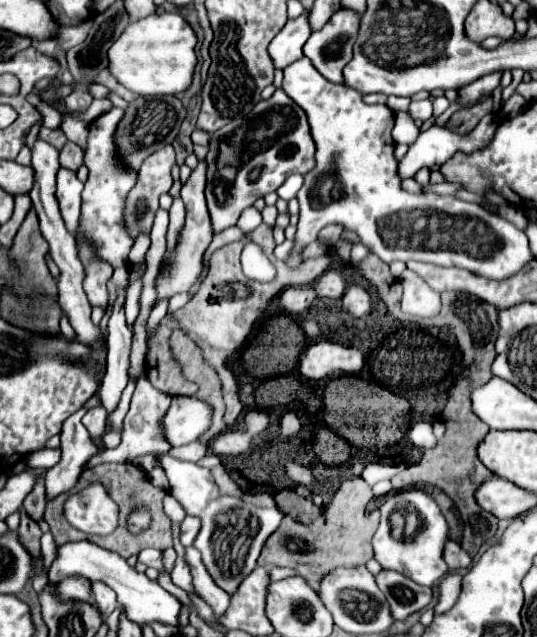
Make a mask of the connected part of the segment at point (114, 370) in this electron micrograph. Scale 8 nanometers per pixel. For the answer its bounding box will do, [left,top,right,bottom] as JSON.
[99,289,131,411]

